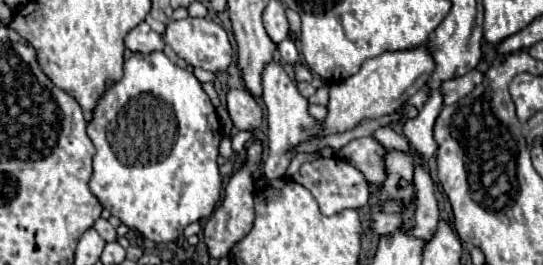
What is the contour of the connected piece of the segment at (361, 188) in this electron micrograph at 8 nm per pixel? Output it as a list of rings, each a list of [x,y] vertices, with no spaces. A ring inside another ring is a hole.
[[[320,157],[316,161],[308,161],[298,169],[298,173],[292,179],[304,185],[314,195],[324,215],[332,215],[342,209],[360,209],[368,203],[370,193],[368,193],[368,183],[364,181],[364,175],[356,167],[348,165],[338,157],[330,157],[330,159]]]

